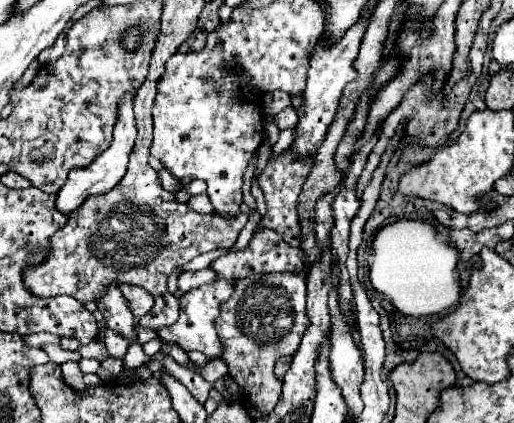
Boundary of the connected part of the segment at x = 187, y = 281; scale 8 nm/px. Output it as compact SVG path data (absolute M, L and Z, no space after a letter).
M206 267L206 269L200 269L200 271L184 271L180 277L178 277L178 287L180 291L190 291L194 287L200 287L200 285L206 285L206 283L214 283L218 279L216 271L212 267Z

